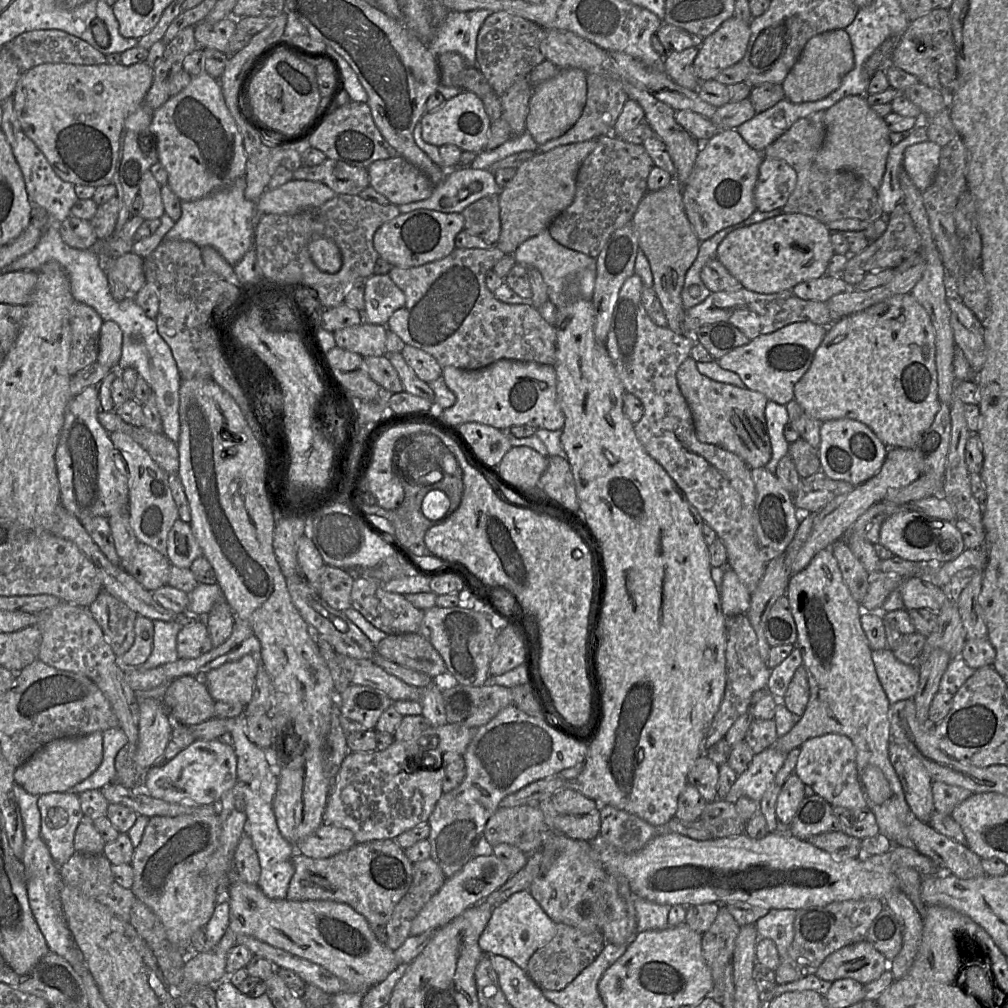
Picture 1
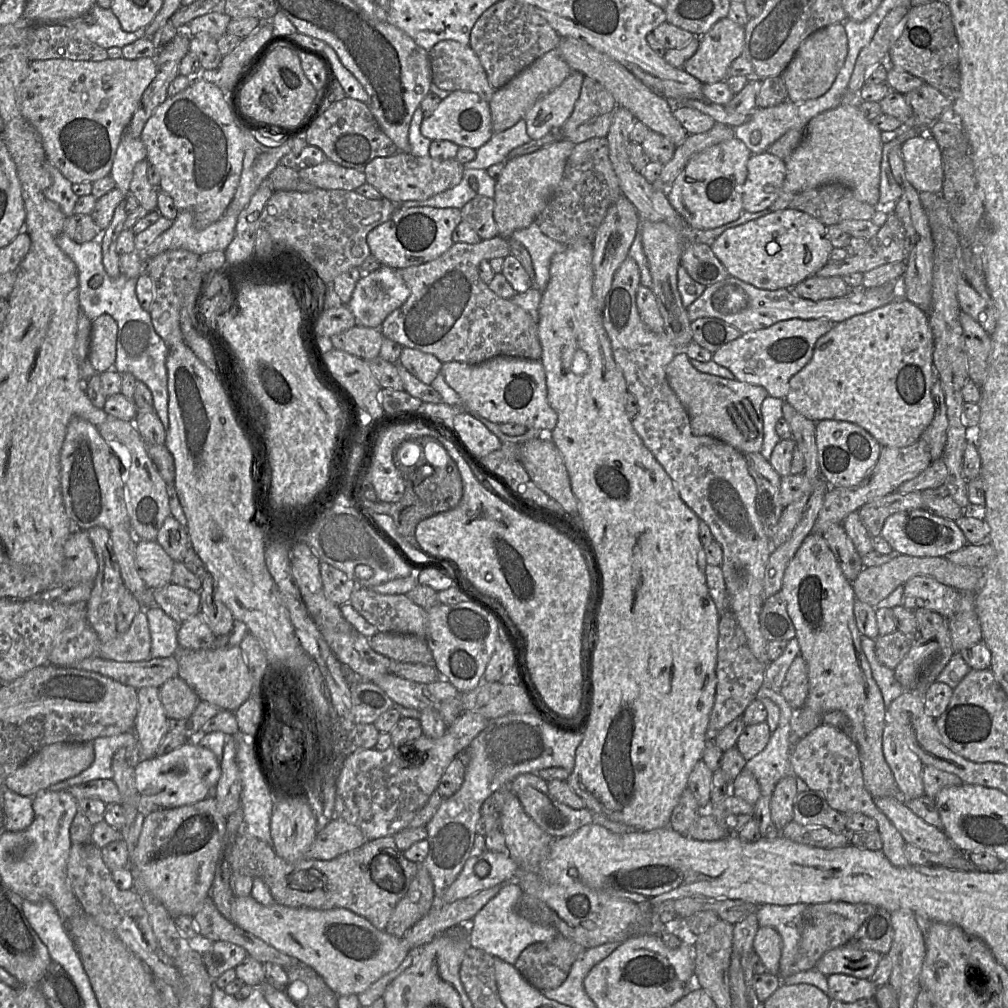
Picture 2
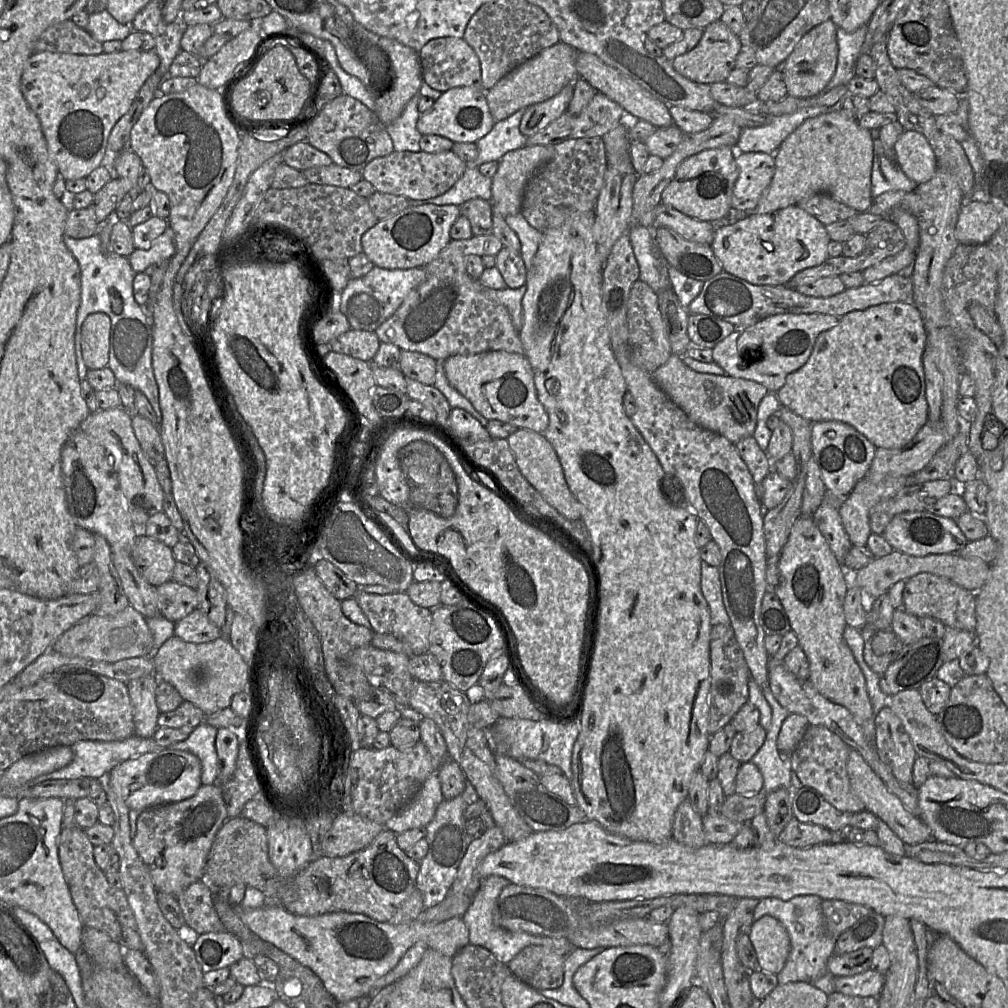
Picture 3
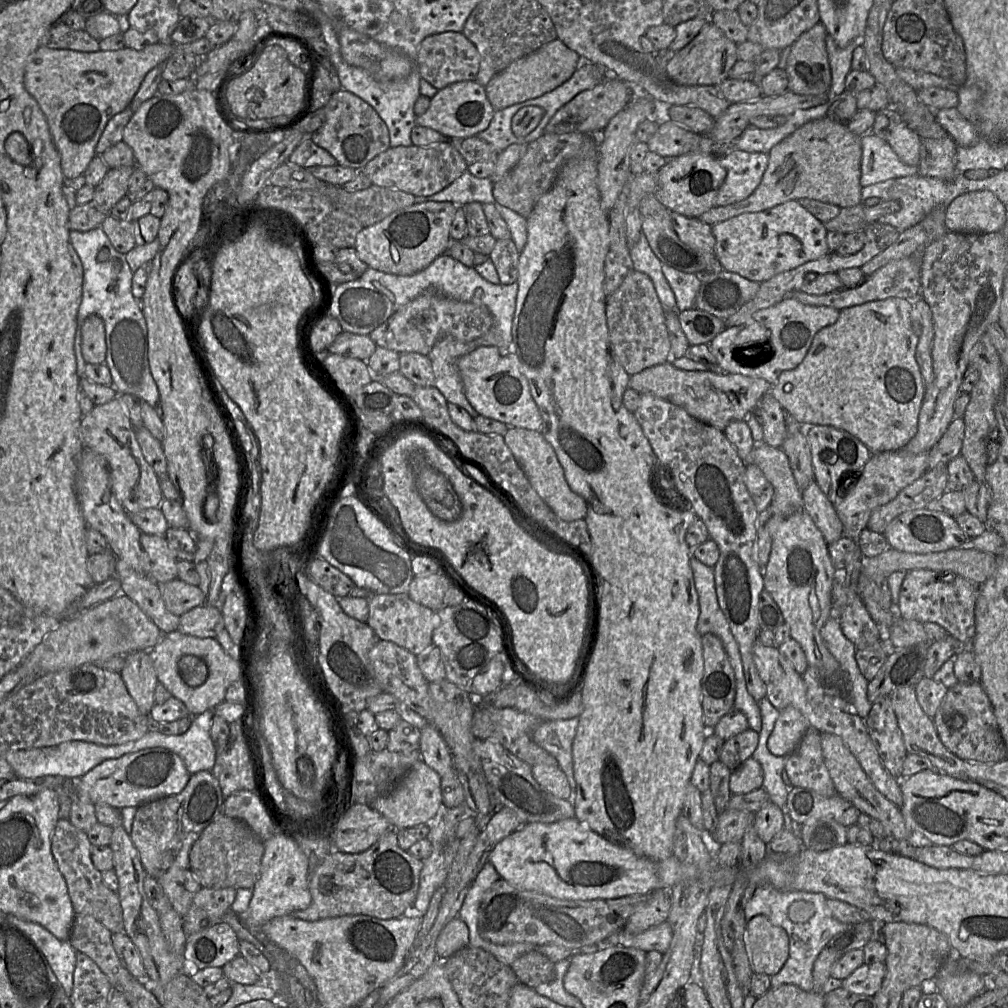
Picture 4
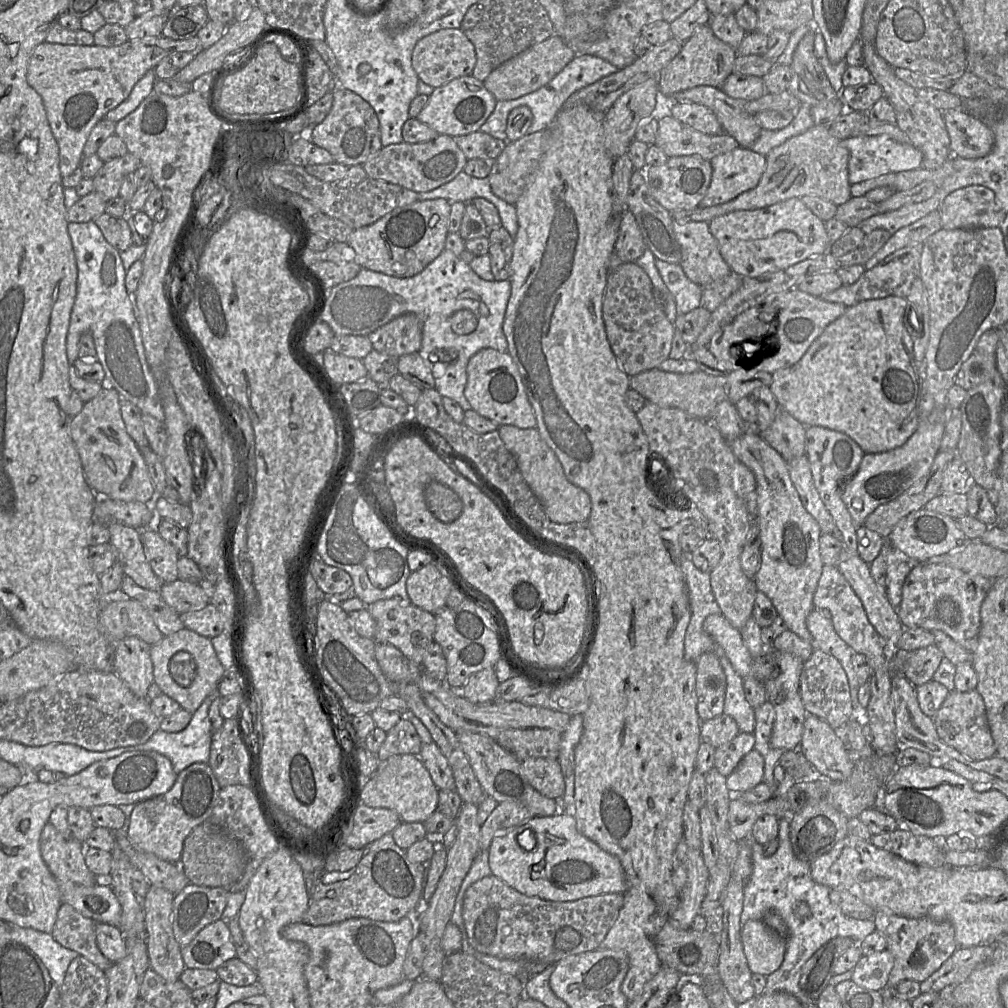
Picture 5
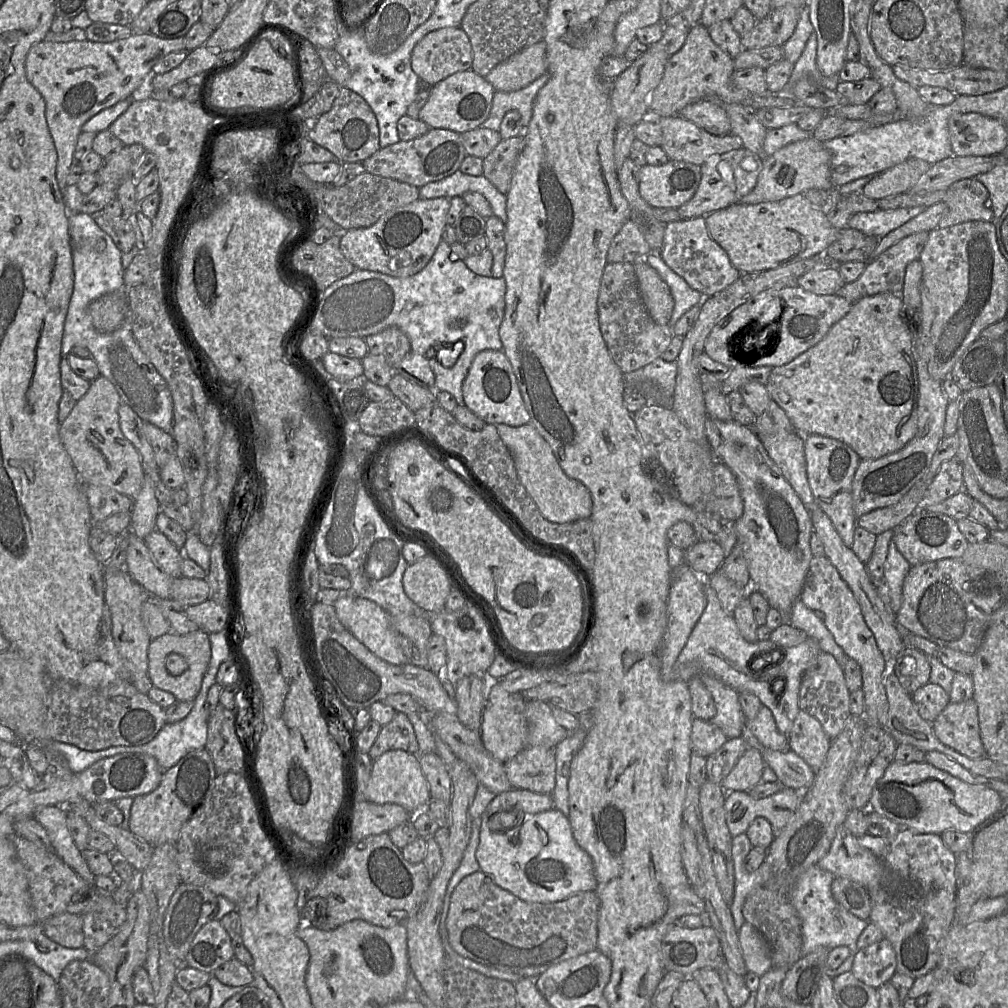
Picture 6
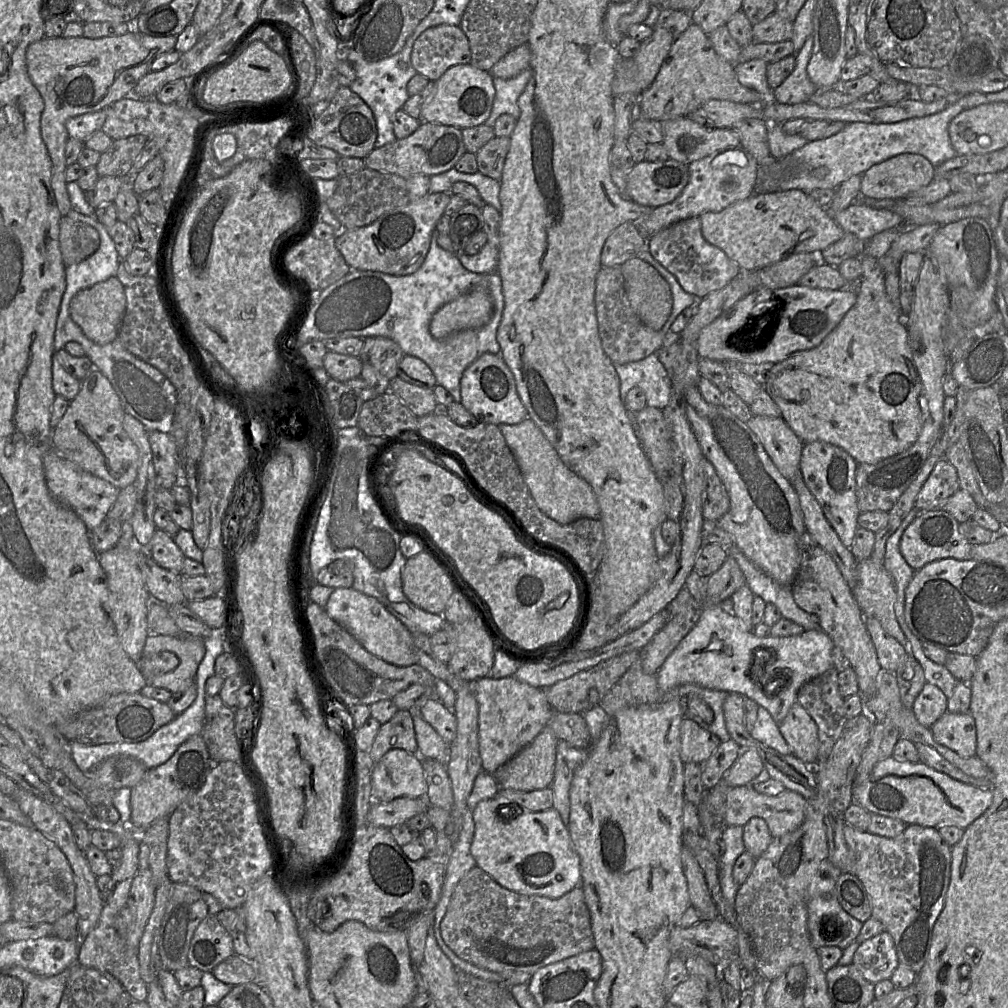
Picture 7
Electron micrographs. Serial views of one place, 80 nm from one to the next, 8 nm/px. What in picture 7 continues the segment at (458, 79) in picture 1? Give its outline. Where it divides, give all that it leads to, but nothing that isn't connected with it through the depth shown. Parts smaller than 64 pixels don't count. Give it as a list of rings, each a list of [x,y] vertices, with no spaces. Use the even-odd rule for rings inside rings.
[[[459,26],[430,27],[415,41],[411,61],[417,73],[437,81],[449,68],[470,63],[468,38]]]

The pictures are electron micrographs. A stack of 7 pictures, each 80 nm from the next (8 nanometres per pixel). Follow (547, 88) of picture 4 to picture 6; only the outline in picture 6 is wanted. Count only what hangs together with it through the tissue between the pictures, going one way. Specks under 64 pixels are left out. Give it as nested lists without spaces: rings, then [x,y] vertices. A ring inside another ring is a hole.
[[[542,40],[497,64],[485,77],[495,91],[520,90],[547,72],[546,43]]]

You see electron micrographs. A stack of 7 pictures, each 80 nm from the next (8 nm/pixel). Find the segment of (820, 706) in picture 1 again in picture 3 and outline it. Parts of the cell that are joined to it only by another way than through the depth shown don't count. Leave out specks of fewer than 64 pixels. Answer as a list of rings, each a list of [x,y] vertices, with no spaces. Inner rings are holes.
[[[801,515],[793,524],[779,554],[779,582],[769,590],[773,590],[780,599],[791,629],[807,655],[812,685],[825,698],[846,707],[865,737],[874,744],[875,713],[866,680],[843,636],[848,625],[843,605],[849,583],[848,572],[836,559],[812,516]]]

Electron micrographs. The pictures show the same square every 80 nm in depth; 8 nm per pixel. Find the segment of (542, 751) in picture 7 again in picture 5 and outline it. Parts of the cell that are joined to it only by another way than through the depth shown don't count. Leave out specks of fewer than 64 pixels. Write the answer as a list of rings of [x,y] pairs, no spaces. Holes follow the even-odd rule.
[[[527,758],[521,761],[523,774],[541,795],[560,800],[565,791],[564,777],[557,759]]]

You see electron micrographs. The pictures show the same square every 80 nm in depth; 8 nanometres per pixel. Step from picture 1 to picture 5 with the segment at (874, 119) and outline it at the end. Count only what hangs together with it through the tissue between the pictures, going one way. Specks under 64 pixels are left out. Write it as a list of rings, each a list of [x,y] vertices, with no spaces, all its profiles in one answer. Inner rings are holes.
[[[814,125],[806,132],[773,148],[766,155],[766,169],[755,188],[723,204],[670,211],[671,217],[679,223],[692,221],[709,223],[715,217],[730,212],[764,208],[806,195],[815,195],[839,206],[852,197],[848,179],[849,156],[849,150],[842,144],[842,140],[833,136],[828,127]]]

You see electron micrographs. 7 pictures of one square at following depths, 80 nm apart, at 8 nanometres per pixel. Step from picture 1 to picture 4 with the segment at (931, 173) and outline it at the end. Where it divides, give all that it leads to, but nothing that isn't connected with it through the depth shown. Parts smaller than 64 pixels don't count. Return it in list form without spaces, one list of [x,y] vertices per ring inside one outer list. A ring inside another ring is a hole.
[[[900,122],[884,138],[902,162],[910,166],[917,166],[920,162],[921,137],[910,129],[904,122]]]

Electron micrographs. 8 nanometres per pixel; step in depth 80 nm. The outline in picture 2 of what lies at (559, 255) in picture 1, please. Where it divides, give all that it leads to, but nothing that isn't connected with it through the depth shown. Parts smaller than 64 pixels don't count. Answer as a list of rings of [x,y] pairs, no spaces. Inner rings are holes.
[[[535,222],[515,231],[510,238],[521,243],[530,254],[535,273],[533,287],[544,291],[550,279],[553,256],[565,251],[568,246],[545,235]]]

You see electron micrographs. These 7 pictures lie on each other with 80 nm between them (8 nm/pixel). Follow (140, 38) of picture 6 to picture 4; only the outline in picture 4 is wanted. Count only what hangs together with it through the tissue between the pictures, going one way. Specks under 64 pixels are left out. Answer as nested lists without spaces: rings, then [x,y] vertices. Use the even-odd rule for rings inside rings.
[[[205,37],[191,43],[155,43],[142,50],[124,47],[116,51],[80,52],[40,45],[31,55],[24,87],[43,112],[59,152],[65,178],[76,178],[96,156],[95,148],[108,121],[126,109],[146,74],[173,54],[204,56],[216,46]]]

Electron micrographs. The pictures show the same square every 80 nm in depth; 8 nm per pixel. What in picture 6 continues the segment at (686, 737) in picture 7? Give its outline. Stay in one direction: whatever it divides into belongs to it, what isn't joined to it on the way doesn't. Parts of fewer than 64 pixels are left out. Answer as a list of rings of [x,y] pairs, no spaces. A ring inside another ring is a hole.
[[[693,718],[691,747],[694,754],[708,757],[728,740],[728,737],[717,725],[710,721]]]

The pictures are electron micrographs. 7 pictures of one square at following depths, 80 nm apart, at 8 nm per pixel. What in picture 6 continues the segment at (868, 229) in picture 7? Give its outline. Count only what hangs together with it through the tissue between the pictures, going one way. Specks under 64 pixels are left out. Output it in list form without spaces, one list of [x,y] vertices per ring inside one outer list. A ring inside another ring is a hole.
[[[917,206],[851,214],[847,227],[859,230],[866,236],[883,237],[920,214],[925,208]]]

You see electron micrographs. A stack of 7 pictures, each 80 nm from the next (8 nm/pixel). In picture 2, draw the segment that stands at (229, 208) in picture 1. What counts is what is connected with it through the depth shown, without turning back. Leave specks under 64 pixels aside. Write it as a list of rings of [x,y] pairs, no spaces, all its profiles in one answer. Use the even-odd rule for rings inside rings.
[[[178,210],[172,226],[151,245],[138,252],[144,262],[168,250],[184,249],[203,255],[212,251],[225,251],[235,235],[237,215],[224,214],[207,226],[196,226],[190,211]]]

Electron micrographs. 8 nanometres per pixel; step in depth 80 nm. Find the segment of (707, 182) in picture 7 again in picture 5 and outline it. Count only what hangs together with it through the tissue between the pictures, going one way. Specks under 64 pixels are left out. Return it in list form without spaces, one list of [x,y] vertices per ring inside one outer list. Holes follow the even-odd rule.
[[[738,147],[712,158],[710,164],[711,182],[698,207],[723,204],[755,188],[766,169],[766,156]]]

